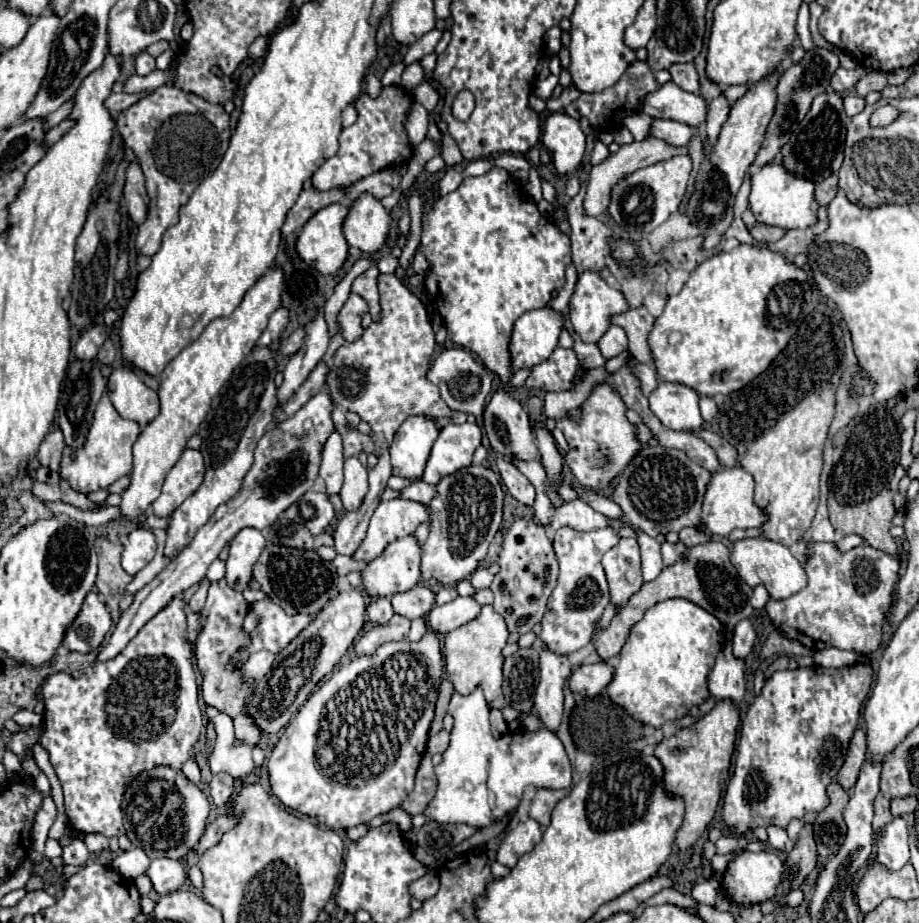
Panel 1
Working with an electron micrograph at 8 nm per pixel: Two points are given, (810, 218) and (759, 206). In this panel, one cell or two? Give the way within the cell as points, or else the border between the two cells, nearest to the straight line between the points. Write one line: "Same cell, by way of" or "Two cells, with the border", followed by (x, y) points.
Same cell, by way of (760, 204)

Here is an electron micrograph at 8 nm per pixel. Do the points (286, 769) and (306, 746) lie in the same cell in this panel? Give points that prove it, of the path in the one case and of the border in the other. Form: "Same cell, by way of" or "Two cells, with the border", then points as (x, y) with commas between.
Same cell, by way of (293, 757)

